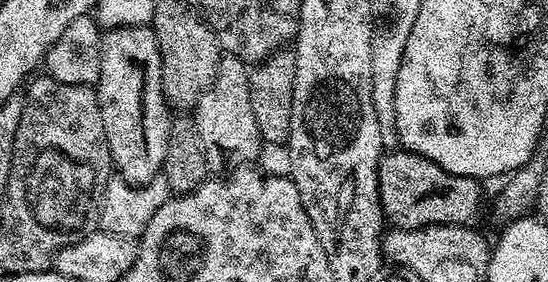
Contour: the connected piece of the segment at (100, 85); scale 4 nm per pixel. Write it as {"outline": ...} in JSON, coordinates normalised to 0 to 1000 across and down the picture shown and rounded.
{"outline":[[[274,89],[219,96],[192,121],[175,326],[190,422],[190,465],[197,479],[201,567],[214,624],[237,656],[266,656],[296,613],[296,585],[307,550],[307,479],[314,426],[314,387],[303,369],[296,319],[292,152],[285,152],[285,124]]]}

